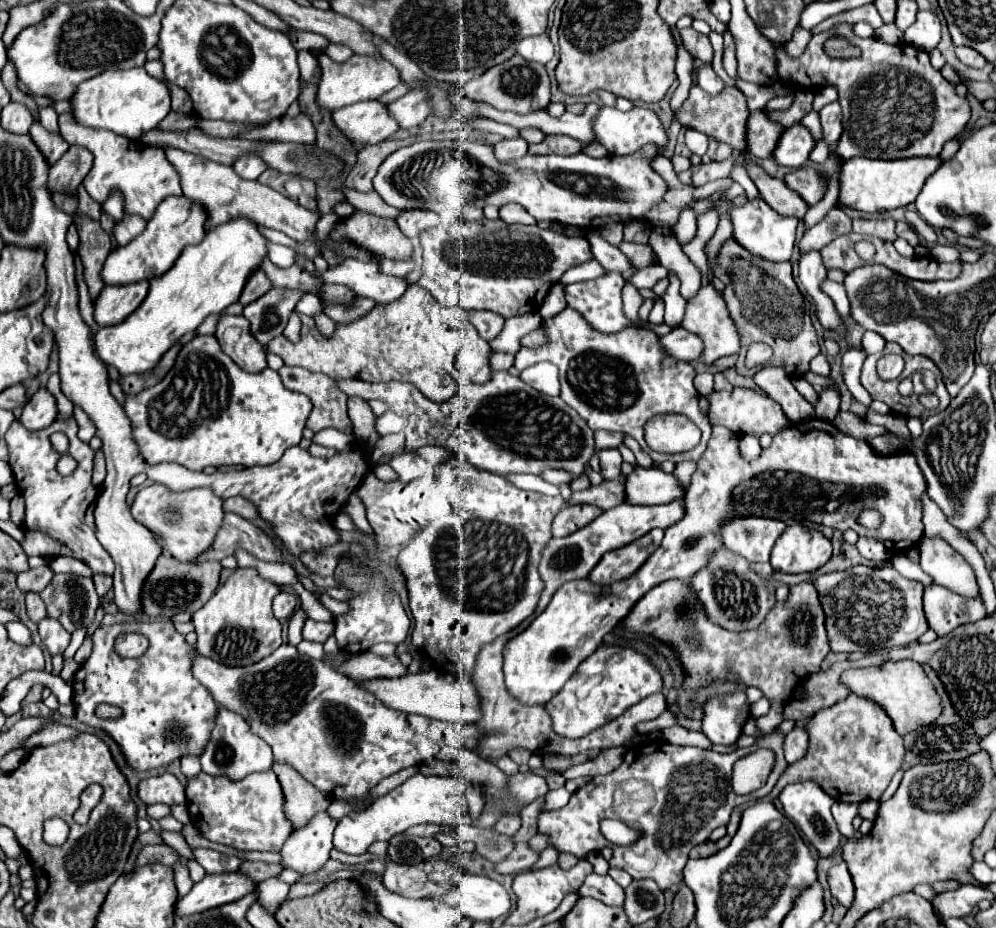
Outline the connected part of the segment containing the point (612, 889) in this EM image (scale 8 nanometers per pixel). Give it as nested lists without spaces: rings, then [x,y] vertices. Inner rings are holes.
[[[591,873],[585,879],[585,883],[579,889],[579,895],[593,897],[593,899],[599,899],[607,905],[617,905],[617,907],[621,907],[623,899],[625,899],[623,887],[619,887],[609,875],[597,875],[597,873]]]

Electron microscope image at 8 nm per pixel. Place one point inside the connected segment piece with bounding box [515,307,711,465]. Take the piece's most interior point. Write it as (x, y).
(632, 379)

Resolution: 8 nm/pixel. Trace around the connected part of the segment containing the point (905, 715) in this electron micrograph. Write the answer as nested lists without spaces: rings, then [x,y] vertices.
[[[889,661],[881,667],[867,667],[867,669],[849,669],[841,675],[841,681],[849,685],[849,689],[861,697],[867,697],[879,703],[887,715],[893,719],[895,731],[899,735],[907,735],[927,723],[933,723],[941,711],[941,699],[935,691],[935,685],[923,671],[923,665],[917,661]]]

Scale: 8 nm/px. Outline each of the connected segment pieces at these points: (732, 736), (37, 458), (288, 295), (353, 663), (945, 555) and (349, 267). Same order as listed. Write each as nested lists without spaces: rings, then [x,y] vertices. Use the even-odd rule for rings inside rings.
[[[743,691],[717,697],[705,705],[703,733],[711,743],[719,743],[725,747],[735,745],[741,735],[741,727],[749,717],[749,703]]]
[[[73,417],[69,419],[57,419],[49,427],[41,431],[29,431],[25,429],[19,421],[13,421],[5,441],[9,445],[9,465],[15,475],[15,483],[19,493],[25,499],[25,521],[23,521],[23,531],[25,539],[21,547],[25,553],[53,559],[55,555],[69,555],[73,559],[83,561],[85,565],[91,567],[93,573],[107,573],[113,575],[113,559],[103,551],[95,537],[95,525],[93,525],[93,511],[95,511],[95,501],[99,497],[99,487],[91,485],[91,473],[93,473],[93,460],[95,451],[88,443],[83,443],[77,439],[77,423]],[[53,433],[65,433],[69,437],[69,455],[77,461],[77,469],[63,477],[57,471],[57,461],[61,459],[61,453],[57,453],[51,445],[51,435]]]
[[[273,287],[267,295],[263,295],[261,299],[257,299],[255,303],[245,307],[243,317],[251,325],[251,335],[255,335],[255,339],[263,347],[273,337],[283,333],[289,313],[295,309],[301,295],[303,295],[303,291]]]
[[[365,651],[359,655],[351,655],[351,659],[347,659],[347,663],[343,663],[343,667],[335,667],[335,671],[343,673],[355,681],[365,681],[365,679],[371,681],[371,679],[379,679],[379,677],[383,677],[383,679],[401,677],[407,673],[407,667],[403,667],[395,655],[381,657],[371,651]]]
[[[925,539],[921,543],[921,569],[933,577],[935,583],[969,599],[979,597],[979,585],[971,565],[945,541]]]
[[[347,259],[335,269],[327,269],[317,275],[327,283],[341,283],[353,289],[363,297],[381,297],[383,303],[389,303],[405,293],[409,283],[403,277],[385,275],[379,269],[379,263],[365,263],[359,259]]]

